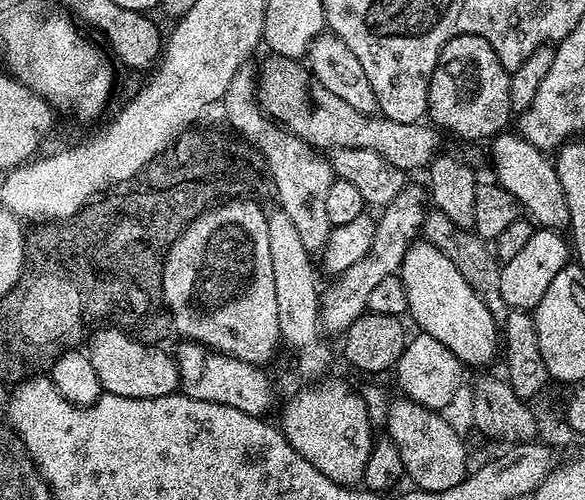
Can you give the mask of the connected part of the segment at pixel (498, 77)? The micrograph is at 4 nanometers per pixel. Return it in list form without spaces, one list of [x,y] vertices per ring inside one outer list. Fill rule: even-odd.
[[[461,34],[445,42],[439,52],[427,95],[430,119],[444,133],[452,132],[463,140],[490,141],[510,125],[507,124],[510,120],[512,123],[513,113],[509,106],[510,81],[507,69],[501,66],[497,54],[489,46],[489,42],[485,42],[485,38]]]

